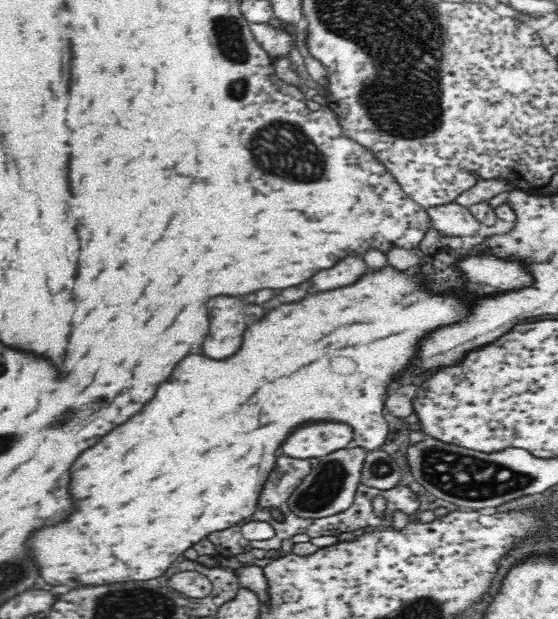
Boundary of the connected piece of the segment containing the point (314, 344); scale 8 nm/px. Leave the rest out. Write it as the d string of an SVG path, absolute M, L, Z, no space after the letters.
M483 251L481 255L469 255L463 257L457 263L459 271L465 273L465 281L467 281L467 289L465 291L453 291L447 295L441 293L433 293L429 289L425 289L421 285L421 281L417 279L417 275L421 273L419 269L407 269L407 271L397 271L391 265L379 269L379 271L367 271L361 279L357 279L357 283L349 285L349 287L339 287L333 291L323 291L323 293L311 293L307 297L303 297L297 303L283 303L277 309L269 311L261 321L253 323L251 327L247 327L245 335L243 335L243 345L241 349L231 355L229 359L217 361L217 359L209 359L205 355L189 355L185 357L181 363L177 363L173 375L161 383L161 387L157 389L157 395L147 403L145 411L135 415L133 419L129 419L129 423L113 429L109 435L105 435L105 439L101 439L95 447L91 447L89 451L81 453L79 459L73 463L73 479L71 479L71 495L75 497L77 503L77 515L69 517L69 521L57 525L57 527L47 527L37 531L31 539L29 539L29 549L41 569L41 577L51 583L51 585L69 585L69 587L81 587L81 585L105 585L105 583L123 583L123 581L147 581L147 579L155 579L161 577L169 565L181 555L185 553L189 547L193 547L193 543L201 541L203 537L207 537L213 531L223 531L231 525L235 526L241 521L246 521L245 517L253 515L258 509L257 499L261 499L261 489L269 477L269 473L275 469L275 457L277 457L277 449L283 445L283 441L303 423L313 423L313 421L337 421L337 423L347 423L351 425L355 431L355 441L357 447L362 447L369 451L373 449L379 450L379 447L385 443L387 439L387 421L383 417L383 397L389 389L389 385L395 381L395 377L399 373L403 373L411 359L417 357L419 353L419 343L423 341L423 337L427 337L429 333L433 333L433 329L443 327L443 325L451 325L461 321L465 315L469 315L469 301L475 297L483 297L483 295L495 295L495 293L507 293L507 291L517 291L523 287L529 287L533 283L531 275L523 269L523 265L505 261L505 259L497 259L495 255L491 255L489 251Z

